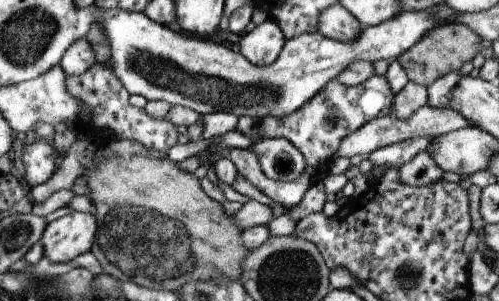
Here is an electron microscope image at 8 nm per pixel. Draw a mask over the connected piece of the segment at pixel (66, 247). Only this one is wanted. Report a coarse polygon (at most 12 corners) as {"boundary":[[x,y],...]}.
{"boundary":[[74,210],[50,222],[43,257],[62,263],[91,251],[95,216]]}

